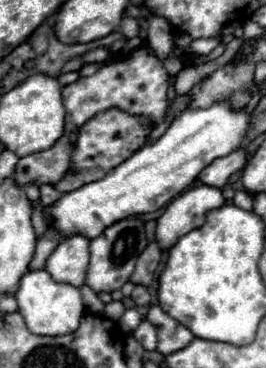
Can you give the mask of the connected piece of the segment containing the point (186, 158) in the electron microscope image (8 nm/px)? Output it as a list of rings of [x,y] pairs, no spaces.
[[[214,103],[206,109],[184,109],[154,145],[138,149],[104,179],[64,193],[58,203],[46,209],[46,213],[54,217],[54,227],[62,233],[82,233],[88,239],[94,239],[106,227],[130,215],[154,213],[188,189],[216,157],[224,157],[242,147],[248,119],[250,115],[246,109],[232,111],[226,103]]]

